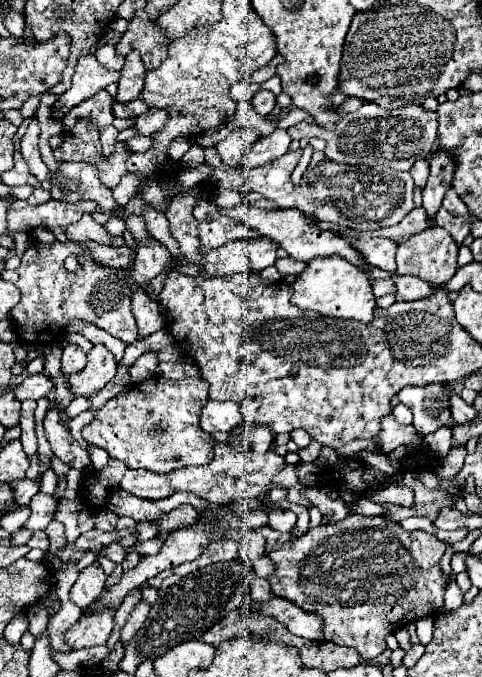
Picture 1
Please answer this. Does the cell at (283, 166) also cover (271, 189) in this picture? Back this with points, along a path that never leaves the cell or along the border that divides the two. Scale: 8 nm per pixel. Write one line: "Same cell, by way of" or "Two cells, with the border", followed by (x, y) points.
Same cell, by way of (274, 178)

